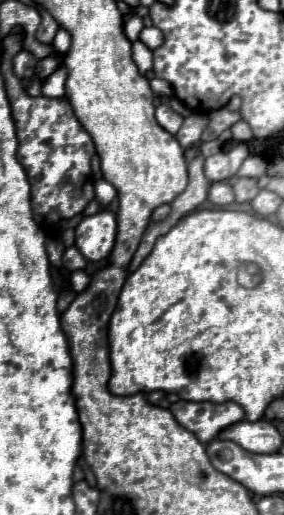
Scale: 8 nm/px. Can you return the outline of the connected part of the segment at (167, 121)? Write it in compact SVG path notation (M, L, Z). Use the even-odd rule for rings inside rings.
M160 104L158 108L156 108L156 120L158 120L158 124L164 128L164 130L168 130L170 134L176 134L178 130L180 130L180 126L182 126L182 116L180 114L176 114L170 106L166 106L166 104Z

